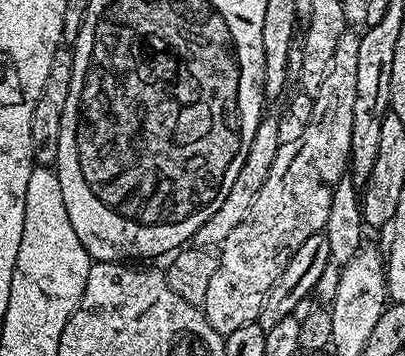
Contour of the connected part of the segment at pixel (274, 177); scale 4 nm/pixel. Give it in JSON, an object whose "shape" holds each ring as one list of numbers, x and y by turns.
{"shape":[[347,27,340,35,340,43,332,55,332,64,320,82,320,91,316,91,312,103,312,115,306,125,301,126,299,137,283,140,272,162,272,171,260,187,260,195,252,203,248,215,228,235,228,239,218,253,218,266,208,283,208,295,204,312,208,323,217,333,228,334,245,325,255,324,261,318,262,308,268,291,284,275,292,255,300,251,300,243,310,236,323,232,328,223,328,207,332,207,332,191,341,177,347,176,350,148,352,147,352,111,356,108,356,74,360,55,360,33,354,27]]}

